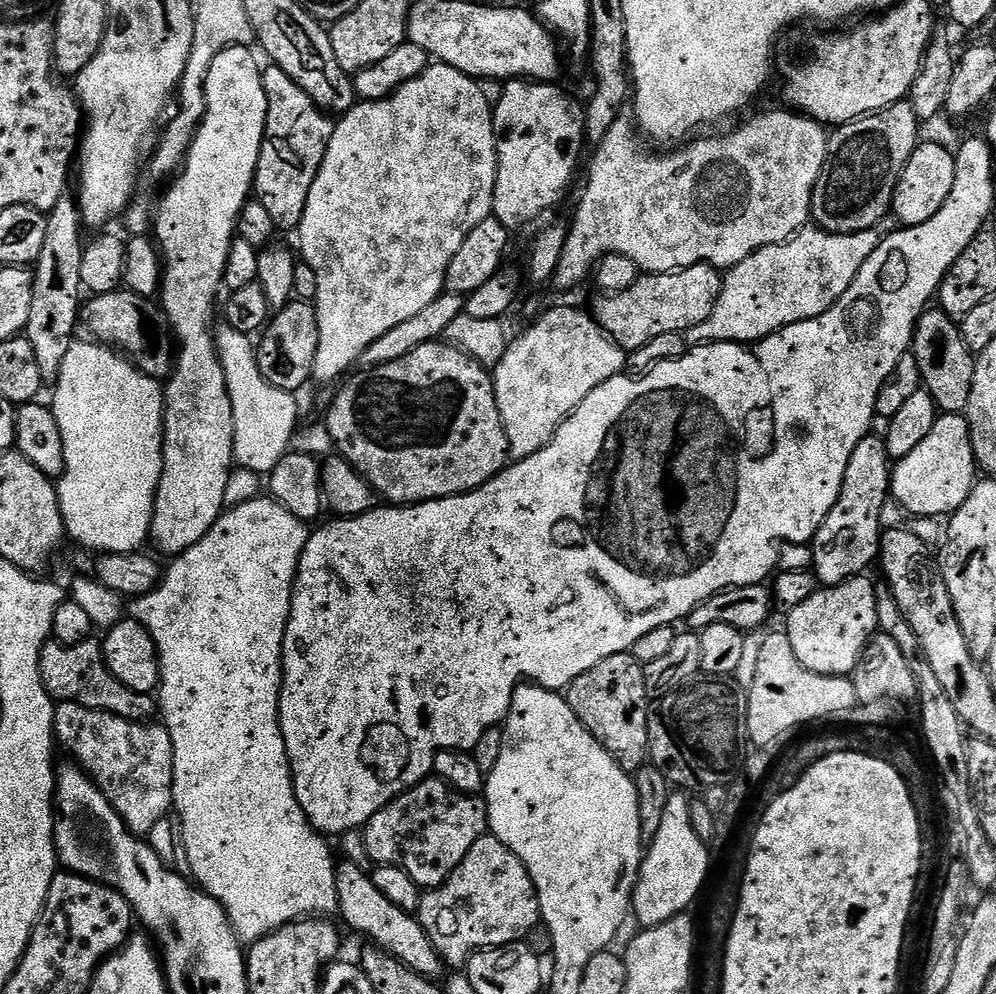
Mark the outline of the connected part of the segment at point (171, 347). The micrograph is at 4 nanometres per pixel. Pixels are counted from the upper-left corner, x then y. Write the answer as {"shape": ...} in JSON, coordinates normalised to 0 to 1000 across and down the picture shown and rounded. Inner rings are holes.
{"shape":[[[128,292],[92,298],[83,303],[80,311],[80,326],[89,334],[95,345],[107,347],[123,356],[134,369],[155,382],[168,383],[175,373],[178,347],[175,345],[173,329],[165,311],[156,301],[140,298]]]}

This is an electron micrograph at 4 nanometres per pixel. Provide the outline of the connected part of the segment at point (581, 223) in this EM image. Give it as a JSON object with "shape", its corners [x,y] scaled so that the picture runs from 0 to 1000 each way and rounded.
{"shape":[[[795,111],[786,112],[767,113],[764,117],[759,117],[756,121],[741,126],[736,133],[731,133],[728,137],[711,137],[708,141],[696,140],[684,148],[688,148],[684,153],[671,153],[668,157],[662,157],[659,153],[650,153],[647,150],[648,142],[634,120],[618,121],[616,127],[612,127],[612,132],[608,134],[608,139],[604,139],[604,143],[597,146],[595,153],[598,154],[595,155],[594,166],[590,169],[590,186],[587,187],[586,194],[582,197],[582,206],[579,207],[578,214],[574,217],[568,245],[564,247],[564,258],[558,268],[556,286],[562,290],[580,289],[589,278],[591,281],[595,277],[596,271],[608,258],[633,260],[639,265],[640,271],[647,276],[682,274],[684,270],[692,270],[702,266],[711,266],[714,270],[730,272],[741,264],[753,260],[753,256],[757,256],[769,247],[784,245],[785,242],[798,237],[804,229],[812,224],[815,216],[815,196],[817,195],[817,187],[825,175],[825,167],[829,163],[832,134],[829,132],[828,126],[822,125],[820,121],[813,121],[810,117],[800,115]]]}

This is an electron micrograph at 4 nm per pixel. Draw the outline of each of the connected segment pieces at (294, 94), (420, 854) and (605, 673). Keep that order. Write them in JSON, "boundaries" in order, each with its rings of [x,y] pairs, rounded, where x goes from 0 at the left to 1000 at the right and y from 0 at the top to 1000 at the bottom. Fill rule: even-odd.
{"boundaries":[[[[276,66],[264,69],[267,91],[267,127],[261,148],[255,186],[256,200],[275,219],[275,227],[282,234],[296,234],[307,211],[307,199],[311,199],[311,187],[319,179],[323,159],[327,159],[327,147],[333,138],[335,121],[326,110],[313,102],[311,95],[299,87],[284,70]]],[[[437,783],[424,786],[384,811],[384,815],[380,815],[380,819],[376,819],[376,823],[371,823],[363,834],[367,858],[373,864],[374,870],[391,869],[400,871],[400,875],[408,875],[408,879],[416,883],[423,895],[444,891],[448,883],[456,879],[464,863],[472,859],[472,851],[476,851],[476,847],[480,847],[480,843],[484,843],[490,836],[490,808],[482,801],[457,797],[447,785]]],[[[621,656],[604,666],[600,670],[592,670],[588,678],[580,678],[568,693],[568,703],[572,714],[592,734],[592,738],[601,748],[606,752],[620,767],[620,771],[627,777],[637,779],[641,774],[648,772],[652,764],[651,759],[651,714],[653,711],[653,701],[649,694],[649,682],[647,681],[647,669],[642,668],[640,664],[631,656]]]]}

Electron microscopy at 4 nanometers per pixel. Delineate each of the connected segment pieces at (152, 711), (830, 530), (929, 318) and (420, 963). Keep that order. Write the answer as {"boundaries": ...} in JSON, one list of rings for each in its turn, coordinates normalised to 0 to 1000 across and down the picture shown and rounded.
{"boundaries":[[[[89,642],[77,648],[60,648],[57,644],[49,643],[40,655],[38,676],[42,690],[52,699],[53,705],[109,716],[140,728],[152,725],[158,719],[159,704],[156,699],[131,694],[131,690],[118,686],[118,682],[110,678],[104,665],[104,650],[99,643]]],[[[870,438],[857,449],[853,465],[849,465],[849,481],[845,481],[845,493],[841,505],[829,517],[819,540],[813,544],[815,570],[819,582],[828,592],[836,592],[858,579],[870,576],[871,570],[881,566],[884,558],[886,532],[886,509],[894,502],[897,464],[892,462],[892,454],[887,442]]],[[[929,312],[920,325],[914,357],[922,364],[927,393],[938,400],[941,411],[945,415],[971,415],[974,392],[978,388],[980,358],[970,348],[963,325],[955,322],[949,314]]],[[[341,867],[337,870],[337,898],[339,899],[339,922],[342,922],[355,937],[369,945],[370,951],[385,956],[412,976],[431,984],[441,983],[448,971],[440,956],[432,948],[428,936],[424,936],[421,925],[408,915],[400,915],[392,903],[387,903],[376,892],[372,880],[355,869]]]]}

